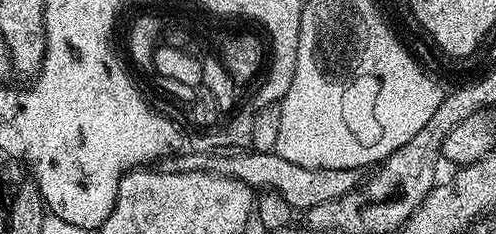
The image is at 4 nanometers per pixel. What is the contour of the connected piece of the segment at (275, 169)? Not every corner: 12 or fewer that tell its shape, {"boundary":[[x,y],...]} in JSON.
{"boundary":[[274,152],[162,159],[163,173],[227,174],[295,212],[345,196],[359,170],[301,168]]}

